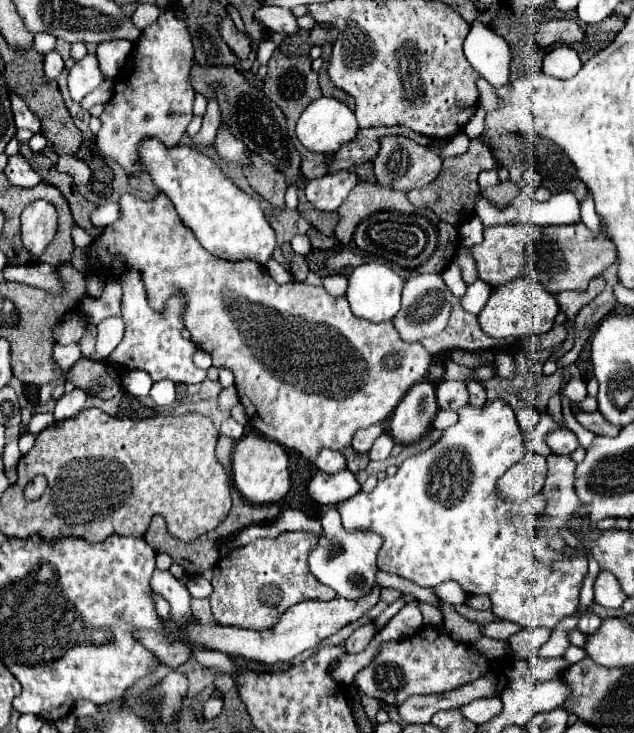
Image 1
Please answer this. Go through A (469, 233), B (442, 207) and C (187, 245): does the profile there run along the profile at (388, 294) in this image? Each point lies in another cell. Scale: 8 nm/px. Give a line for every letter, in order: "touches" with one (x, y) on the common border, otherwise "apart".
A: apart
B: apart
C: touches (362, 317)

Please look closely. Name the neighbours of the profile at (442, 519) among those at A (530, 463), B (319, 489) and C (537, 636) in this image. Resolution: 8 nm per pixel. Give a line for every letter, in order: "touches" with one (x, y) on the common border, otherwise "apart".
A: touches (500, 477)
B: touches (350, 498)
C: touches (538, 627)

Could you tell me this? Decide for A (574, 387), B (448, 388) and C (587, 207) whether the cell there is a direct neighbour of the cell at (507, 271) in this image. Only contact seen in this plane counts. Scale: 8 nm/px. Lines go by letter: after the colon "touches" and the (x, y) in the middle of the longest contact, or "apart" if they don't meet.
A: apart
B: apart
C: touches (591, 229)

